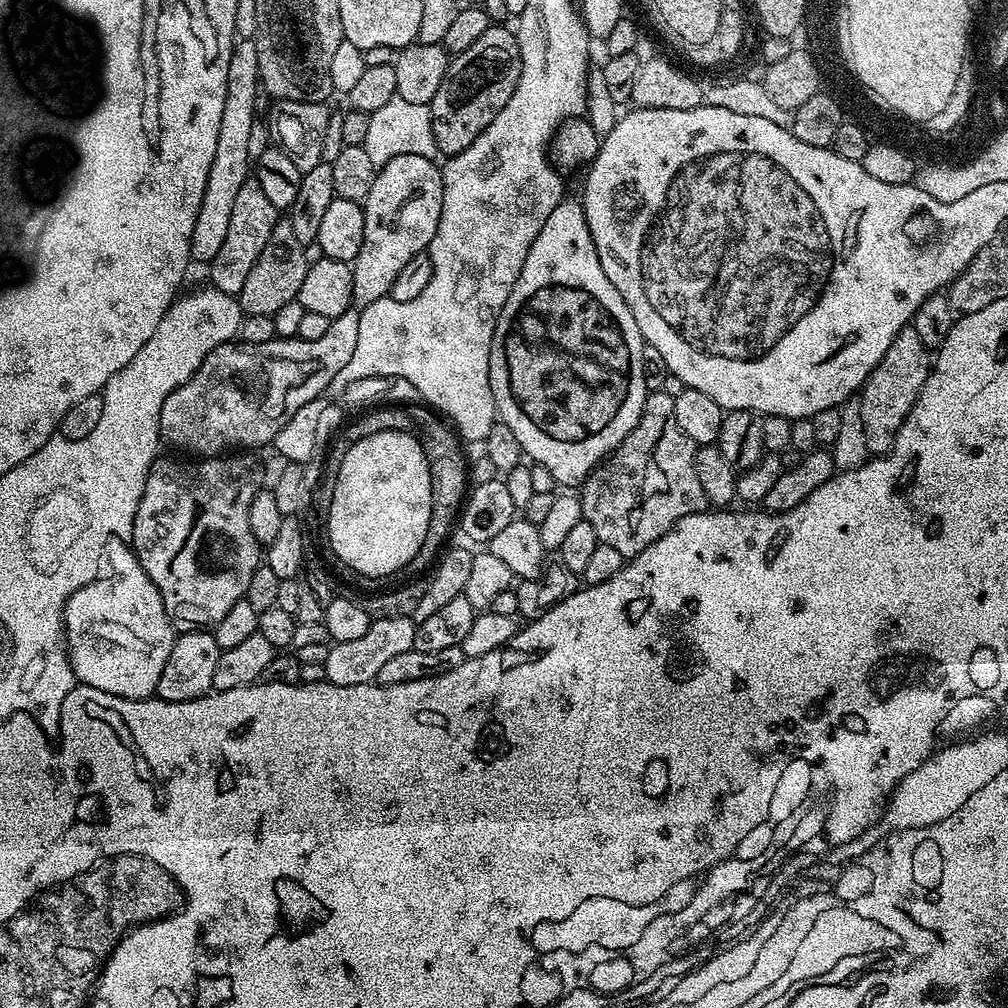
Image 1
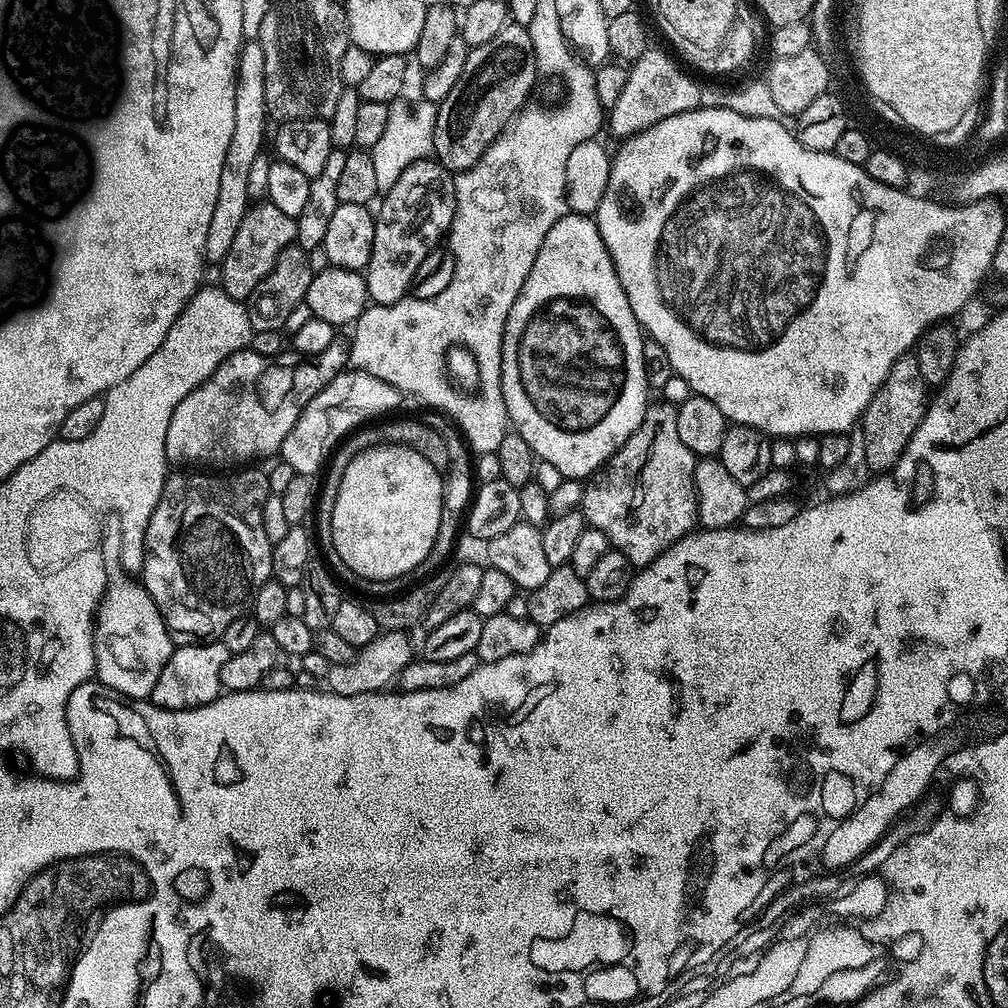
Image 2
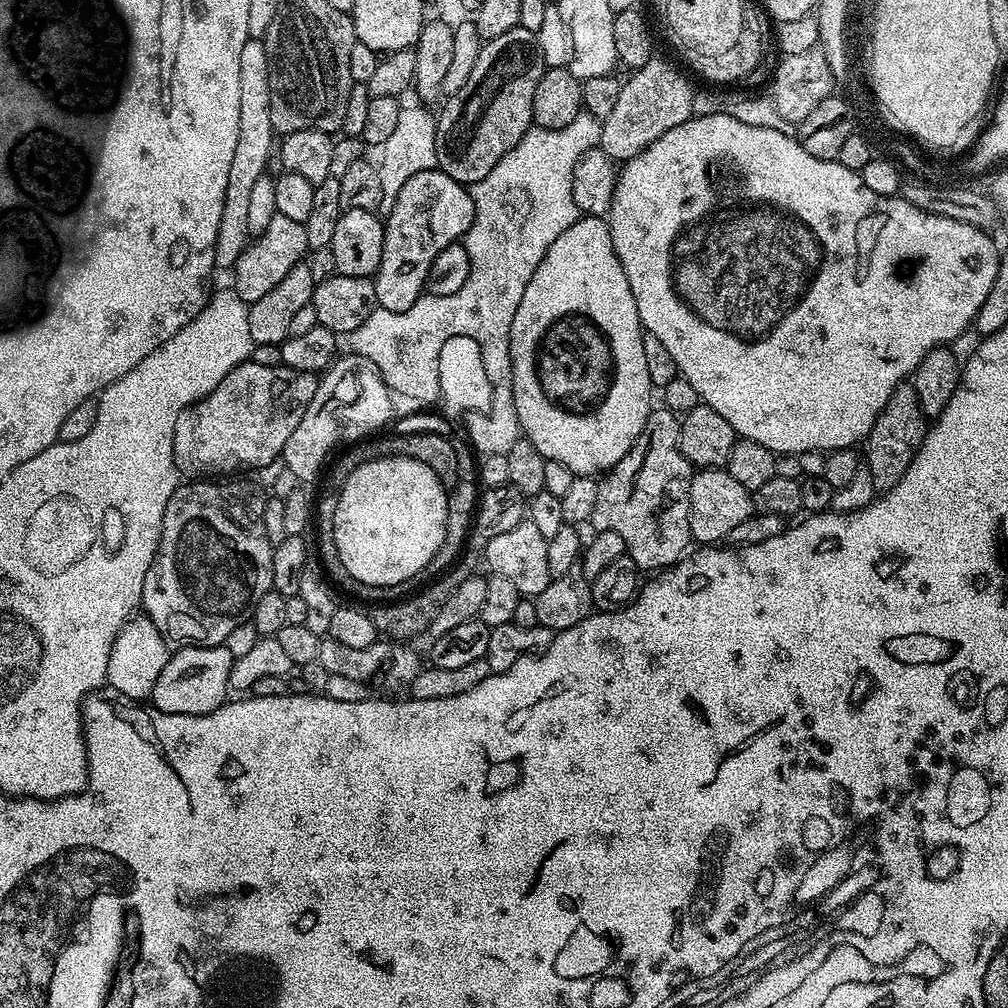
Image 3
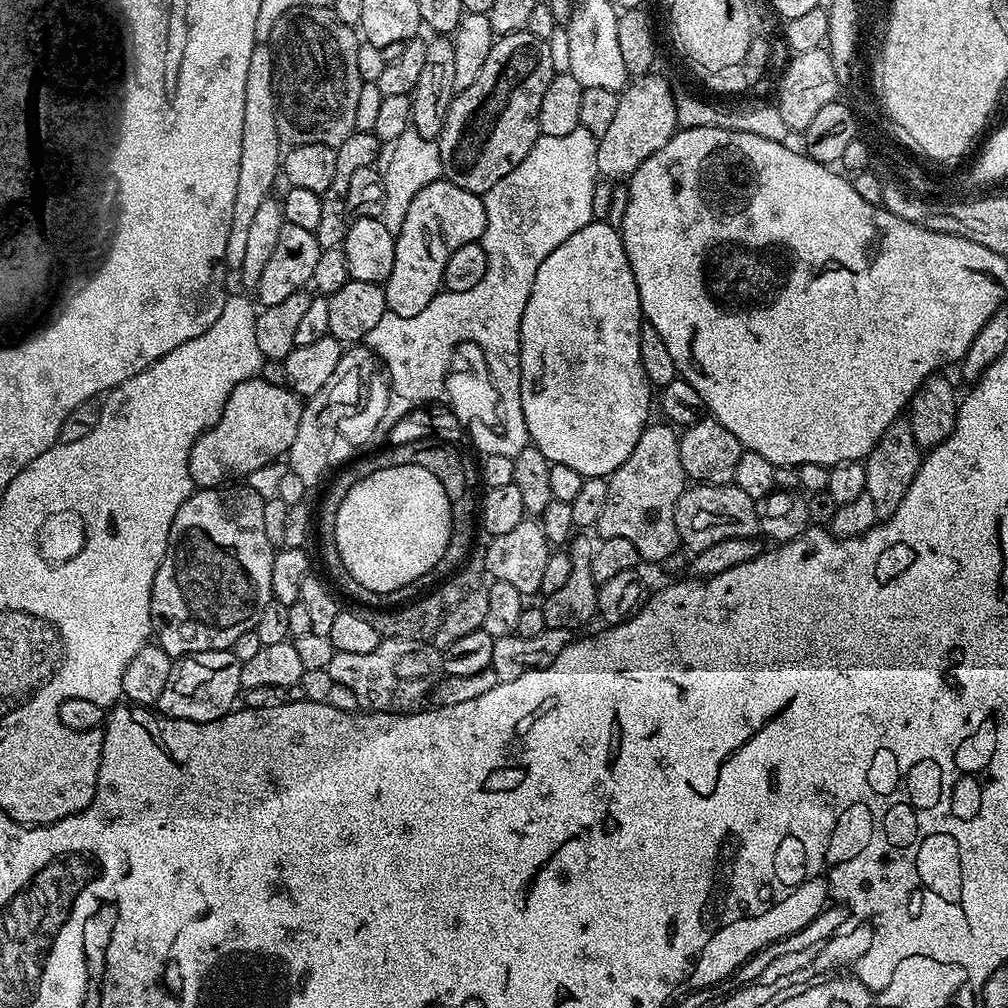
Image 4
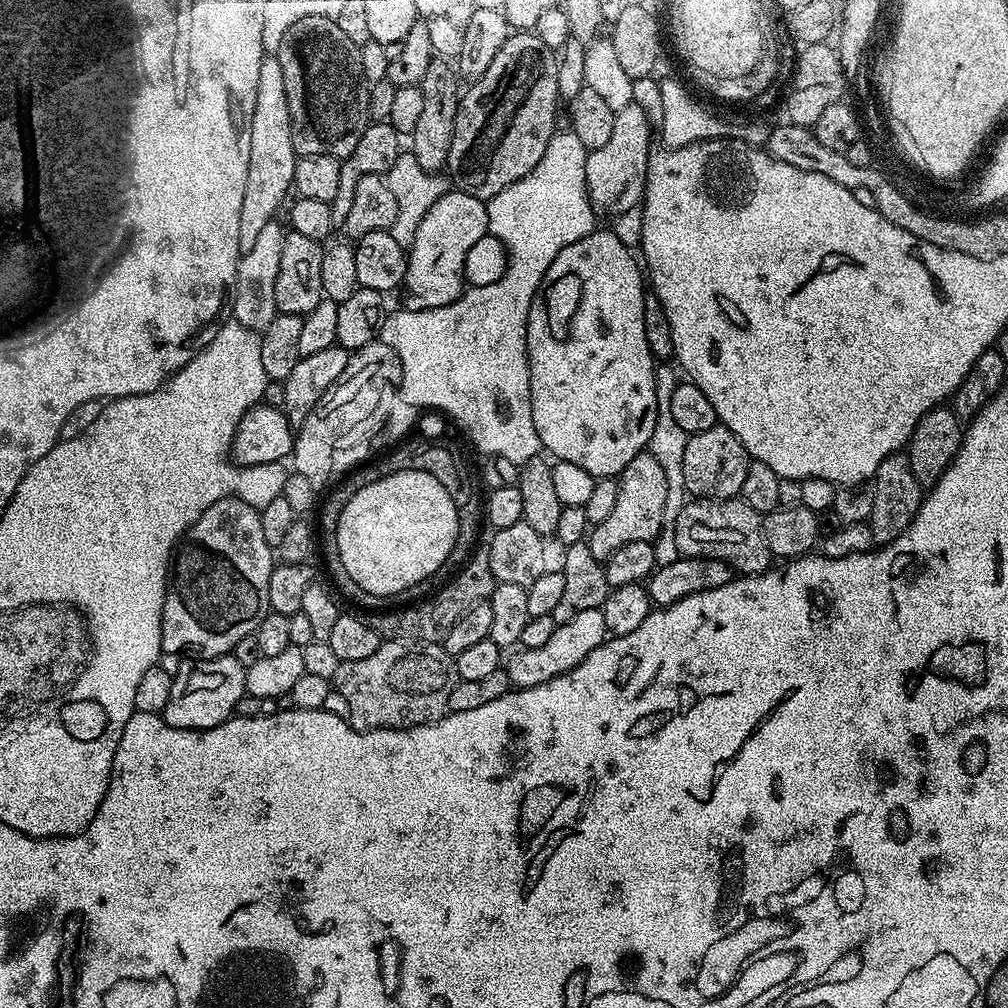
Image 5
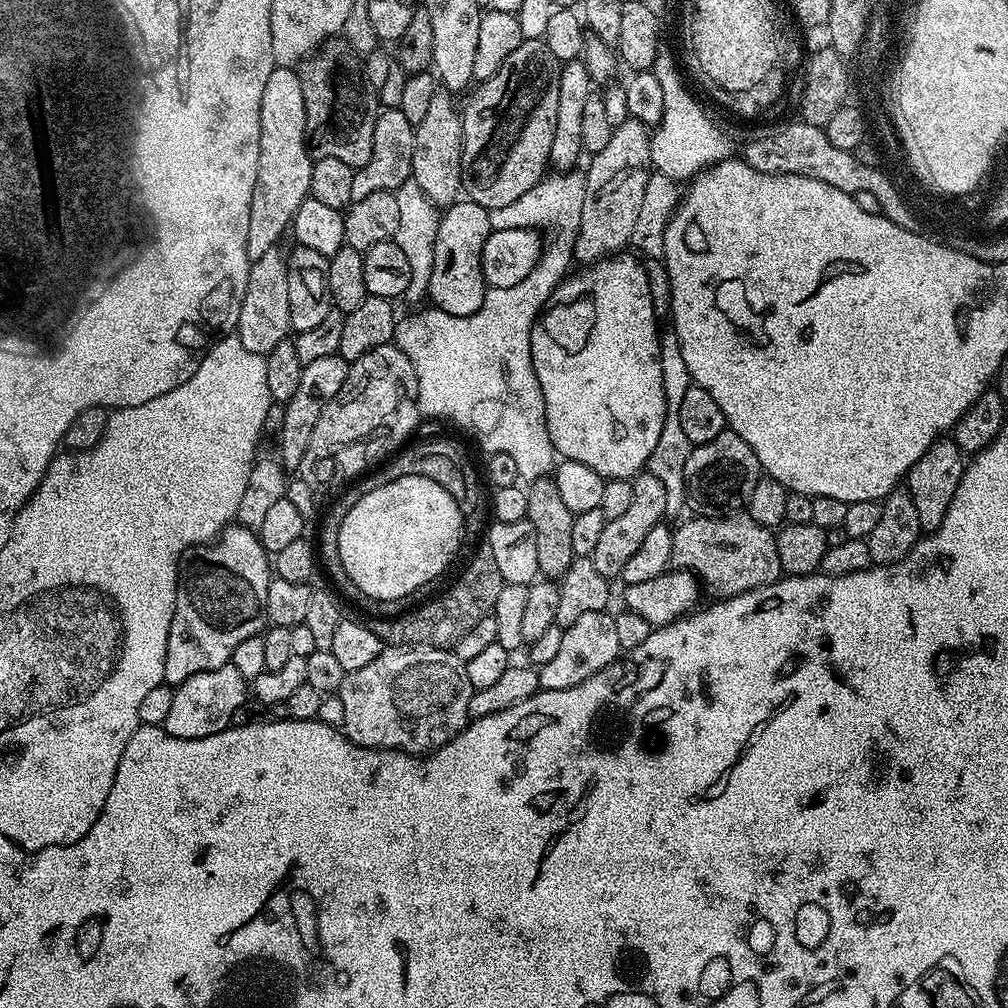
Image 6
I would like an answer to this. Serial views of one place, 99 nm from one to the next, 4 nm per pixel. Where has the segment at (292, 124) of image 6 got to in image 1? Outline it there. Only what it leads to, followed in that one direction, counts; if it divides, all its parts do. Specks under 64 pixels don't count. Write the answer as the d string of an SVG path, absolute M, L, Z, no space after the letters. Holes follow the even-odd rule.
M244 38L232 49L230 74L226 78L226 107L222 109L222 126L218 134L218 150L214 150L214 162L210 166L210 178L206 182L206 194L194 222L194 234L190 238L192 260L211 262L222 242L226 242L226 229L230 227L230 213L234 207L238 190L250 178L250 126L258 118L256 112L256 92L261 91L258 74L258 50L255 39Z

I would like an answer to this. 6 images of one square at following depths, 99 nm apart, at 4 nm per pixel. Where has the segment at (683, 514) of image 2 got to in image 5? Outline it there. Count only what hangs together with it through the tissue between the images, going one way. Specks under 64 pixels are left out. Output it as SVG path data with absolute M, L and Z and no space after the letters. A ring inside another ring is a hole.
M645 450L640 452L622 469L618 477L618 503L614 506L614 514L606 518L606 522L595 525L586 537L590 546L590 554L601 562L610 558L618 546L626 542L655 541L660 534L662 514L666 510L666 474L662 466L658 466L658 458Z

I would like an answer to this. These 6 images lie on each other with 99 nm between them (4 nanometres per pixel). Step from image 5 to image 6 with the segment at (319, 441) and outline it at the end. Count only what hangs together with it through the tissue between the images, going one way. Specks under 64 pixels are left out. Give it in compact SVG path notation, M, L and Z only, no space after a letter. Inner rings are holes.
M395 343L378 346L362 354L362 358L351 361L348 365L346 382L348 383L346 398L342 402L331 401L326 406L326 410L322 410L318 423L314 426L314 434L310 434L310 446L306 446L306 454L302 462L320 462L326 450L330 448L330 444L346 442L348 446L348 444L368 442L371 441L372 436L381 435L385 431L380 424L382 416L386 416L394 406L396 394L404 396L402 382L410 382L408 388L412 386L415 392L418 390L418 378L414 374L414 366L410 358L406 358L406 354L402 354L402 350L397 348Z

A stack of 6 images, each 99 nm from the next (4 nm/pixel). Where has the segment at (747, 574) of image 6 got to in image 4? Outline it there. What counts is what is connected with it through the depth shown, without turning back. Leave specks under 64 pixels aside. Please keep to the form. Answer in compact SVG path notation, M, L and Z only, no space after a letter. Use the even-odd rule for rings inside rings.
M735 482L730 484L698 484L685 487L676 503L676 529L680 544L693 553L700 553L723 539L755 537L760 523L756 501Z

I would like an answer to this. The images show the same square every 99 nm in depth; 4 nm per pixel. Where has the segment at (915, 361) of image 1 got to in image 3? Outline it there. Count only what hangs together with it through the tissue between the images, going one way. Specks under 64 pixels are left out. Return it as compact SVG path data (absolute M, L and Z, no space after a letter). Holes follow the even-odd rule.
M905 382L890 394L886 406L878 414L874 426L870 430L866 441L866 466L872 475L872 485L877 493L883 494L890 491L906 474L914 454L920 449L926 431L926 417L918 406L918 398L914 386Z

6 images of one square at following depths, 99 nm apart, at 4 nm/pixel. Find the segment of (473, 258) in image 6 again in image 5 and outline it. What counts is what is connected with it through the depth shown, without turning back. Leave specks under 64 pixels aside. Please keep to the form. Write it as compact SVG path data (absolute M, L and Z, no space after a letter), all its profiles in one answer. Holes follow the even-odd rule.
M449 190L430 210L414 234L414 242L407 249L408 269L404 275L402 293L408 299L407 307L414 312L446 306L466 291L464 267L466 254L478 238L488 235L488 205L483 200L459 190Z

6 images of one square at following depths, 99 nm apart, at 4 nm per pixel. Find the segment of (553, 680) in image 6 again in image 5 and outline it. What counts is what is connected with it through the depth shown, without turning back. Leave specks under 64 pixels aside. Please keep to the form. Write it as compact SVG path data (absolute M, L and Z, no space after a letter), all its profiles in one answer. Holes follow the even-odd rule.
M601 609L582 610L582 614L574 614L574 618L570 618L570 622L556 625L554 635L543 646L520 648L509 655L513 655L509 660L507 657L506 671L509 685L516 688L542 686L542 682L550 682L550 678L558 678L562 674L574 670L574 666L582 663L592 650L598 650L598 646L604 643L608 635L606 618Z

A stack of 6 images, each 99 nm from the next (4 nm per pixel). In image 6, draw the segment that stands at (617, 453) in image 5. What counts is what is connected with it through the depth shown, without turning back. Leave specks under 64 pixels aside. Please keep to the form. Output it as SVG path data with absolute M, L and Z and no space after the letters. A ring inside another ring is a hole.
M628 254L606 256L580 270L584 272L565 276L530 334L530 354L544 399L546 430L557 457L582 462L582 466L598 470L605 480L632 480L645 471L666 418L660 332L650 302L650 282L643 263L635 255L624 255Z

